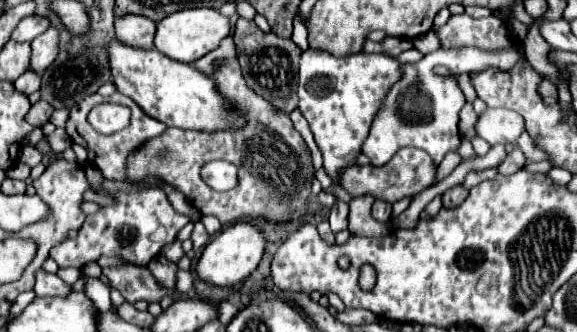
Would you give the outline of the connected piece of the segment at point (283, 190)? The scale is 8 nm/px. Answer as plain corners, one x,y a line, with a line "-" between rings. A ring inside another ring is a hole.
232,36
224,38
220,46
208,52
196,62
196,66
216,80
218,90
236,102
240,110
248,114
248,124
240,130
224,130
220,134
206,134
194,130
166,128
158,138
152,138
142,150
156,154
158,160
150,164
148,174
156,174
184,192
188,202
202,216
216,216
222,224
234,224
238,220
268,218
274,222
286,222
302,218
308,208
310,180
314,176
310,150
302,136
294,130
290,118
276,112
272,104
254,94
240,72
236,60
236,48
-
212,160
226,160
238,168
238,186
230,192
214,192
200,178
200,168

